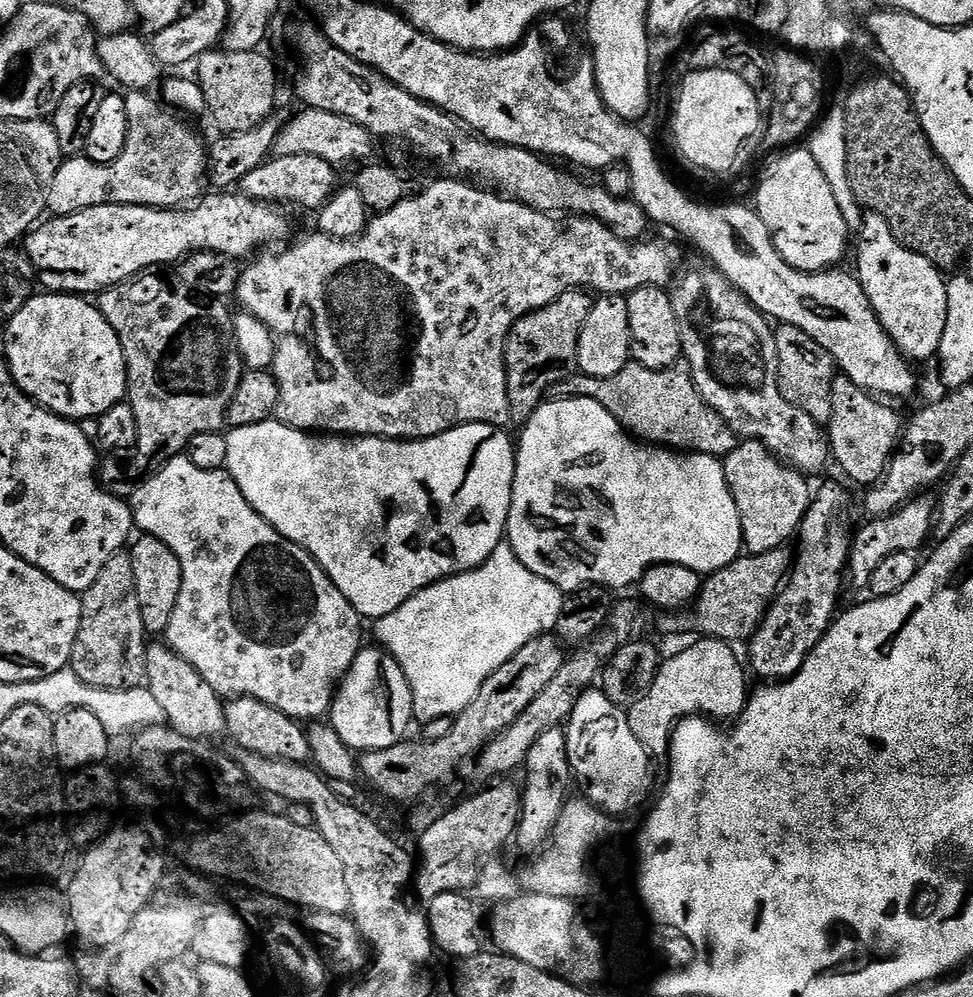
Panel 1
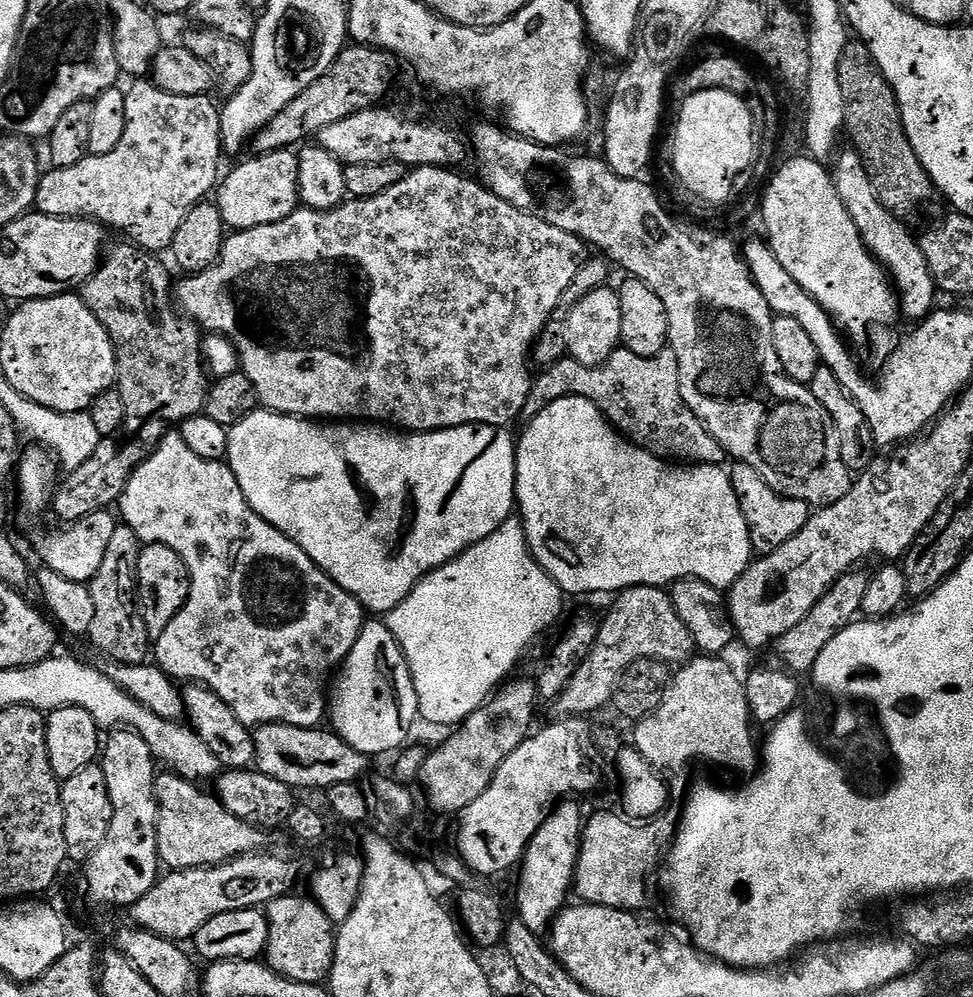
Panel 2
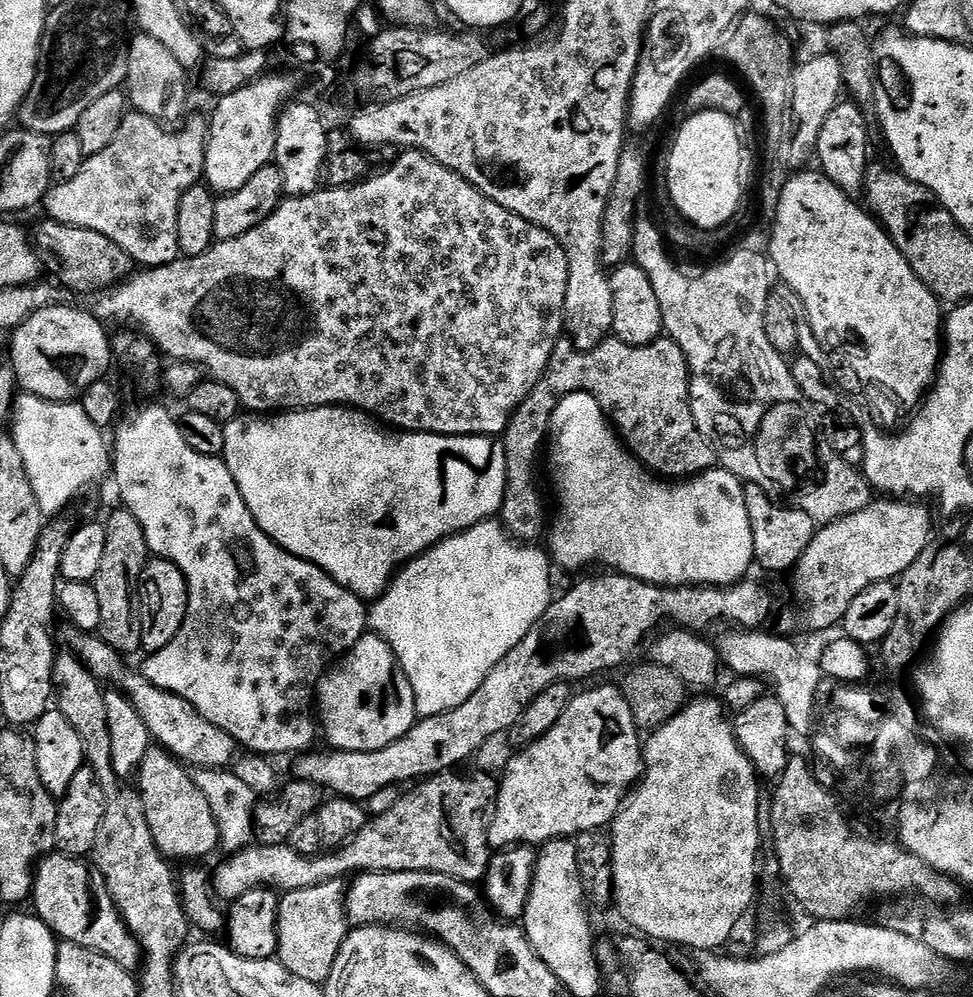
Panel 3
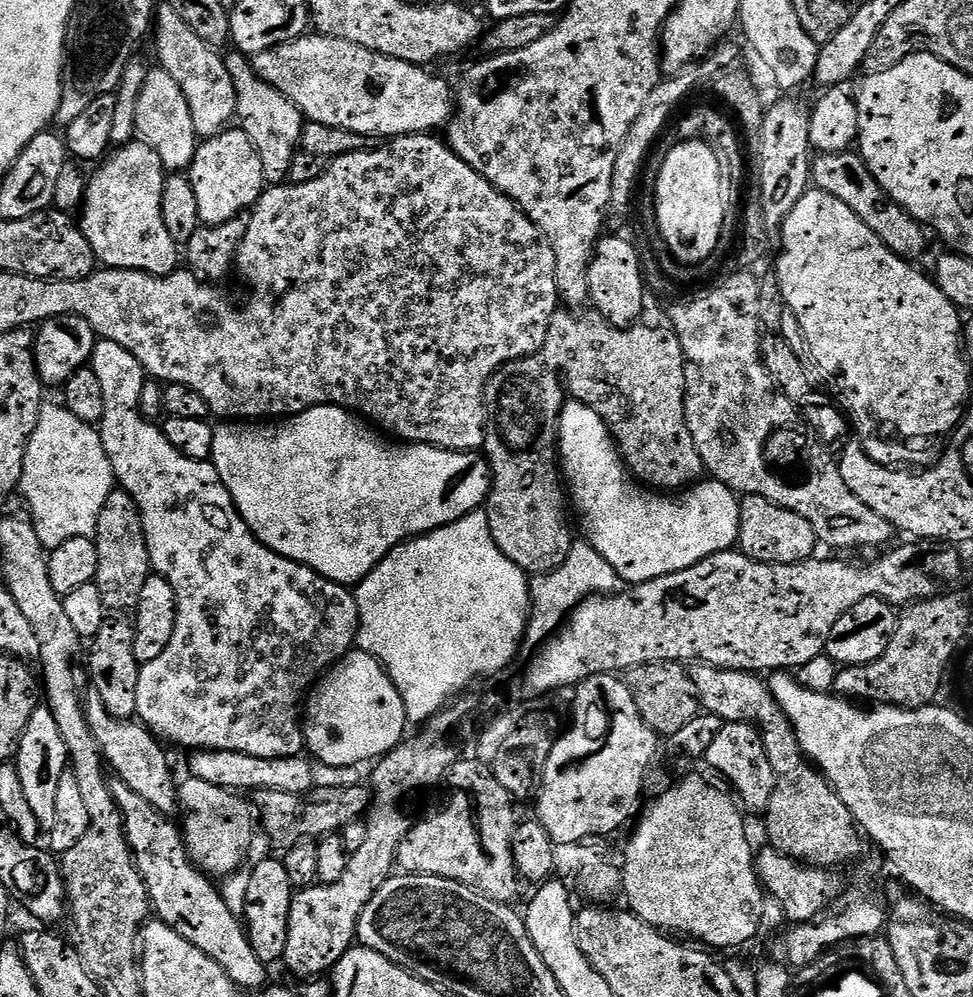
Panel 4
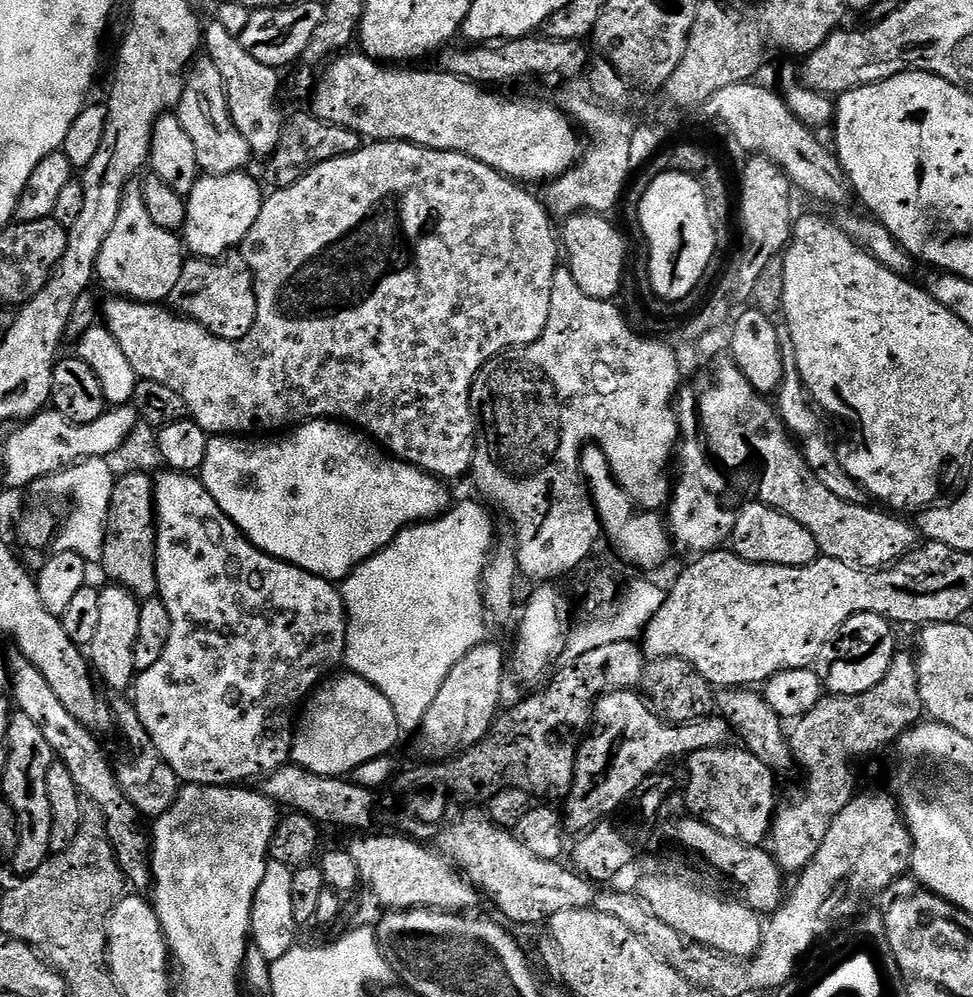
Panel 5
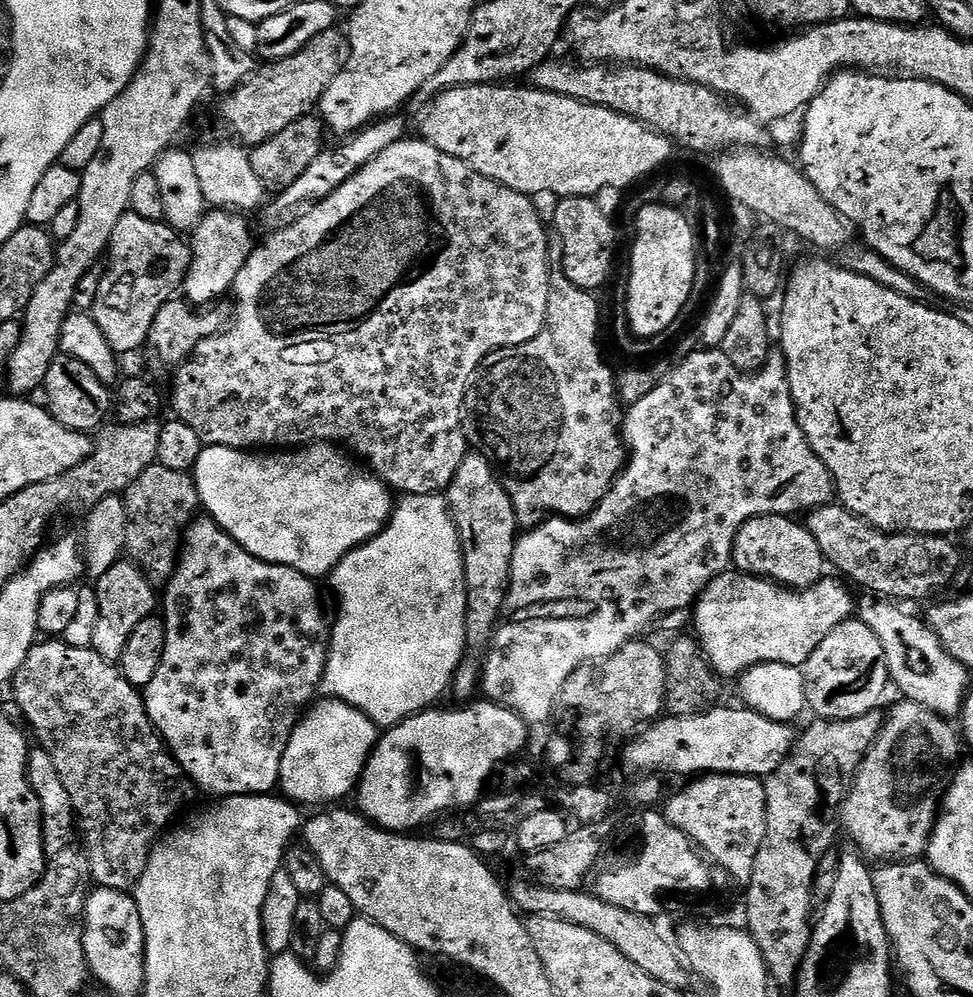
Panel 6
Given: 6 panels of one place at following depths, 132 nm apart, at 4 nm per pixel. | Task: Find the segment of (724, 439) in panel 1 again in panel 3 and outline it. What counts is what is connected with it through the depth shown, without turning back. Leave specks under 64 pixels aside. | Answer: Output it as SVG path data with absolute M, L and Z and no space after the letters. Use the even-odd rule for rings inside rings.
M562 338L550 354L544 376L532 387L528 397L512 413L508 428L502 434L506 450L506 490L498 516L505 529L521 542L536 542L545 535L544 500L536 485L536 463L542 456L536 453L536 440L547 441L552 427L552 415L561 398L575 392L590 394L602 406L621 441L630 449L633 456L653 473L664 478L687 478L698 476L717 467L716 447L700 433L694 422L692 402L688 398L688 363L682 350L670 338L661 338L646 346L630 346L615 338L604 340L598 346L583 352L575 348L571 340Z

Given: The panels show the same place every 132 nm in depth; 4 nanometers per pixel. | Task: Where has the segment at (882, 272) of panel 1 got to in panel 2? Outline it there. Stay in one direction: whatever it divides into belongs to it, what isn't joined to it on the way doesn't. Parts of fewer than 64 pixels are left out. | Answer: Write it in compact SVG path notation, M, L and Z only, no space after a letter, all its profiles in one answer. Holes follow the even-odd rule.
M845 148L844 153L841 151L835 157L830 168L832 181L838 190L838 198L842 198L842 206L846 206L850 218L854 218L854 226L858 226L862 242L888 273L899 297L899 311L905 317L908 315L913 322L919 322L937 307L938 289L928 269L926 258L914 232L912 236L911 230L904 225L905 221L896 213L886 210L886 206L882 206L882 198L878 198L878 190L874 190L874 182L870 182L866 166L855 148Z

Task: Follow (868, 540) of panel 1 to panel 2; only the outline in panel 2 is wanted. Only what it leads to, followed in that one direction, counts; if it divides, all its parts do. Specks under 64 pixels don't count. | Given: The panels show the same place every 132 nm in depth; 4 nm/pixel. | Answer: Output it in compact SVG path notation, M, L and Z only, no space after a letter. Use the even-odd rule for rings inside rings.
M853 570L846 573L820 599L818 606L814 606L814 610L810 610L810 614L806 614L806 618L801 624L794 626L794 630L790 630L790 634L782 634L782 638L776 640L774 651L776 651L777 658L781 660L777 661L787 671L793 674L811 673L812 667L818 662L818 654L822 654L822 650L826 650L829 642L833 638L838 638L838 634L842 634L842 630L846 630L846 626L853 624L861 615L860 607L862 597L866 594L869 573L860 571L864 570Z

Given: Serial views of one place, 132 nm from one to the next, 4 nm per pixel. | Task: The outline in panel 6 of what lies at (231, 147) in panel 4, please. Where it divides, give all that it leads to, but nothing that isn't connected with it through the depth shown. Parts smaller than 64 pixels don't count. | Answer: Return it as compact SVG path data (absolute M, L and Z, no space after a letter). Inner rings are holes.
M212 210L202 218L195 232L190 236L190 263L182 285L189 303L208 306L220 302L233 291L236 279L246 266L254 247L252 232L243 215L235 210Z

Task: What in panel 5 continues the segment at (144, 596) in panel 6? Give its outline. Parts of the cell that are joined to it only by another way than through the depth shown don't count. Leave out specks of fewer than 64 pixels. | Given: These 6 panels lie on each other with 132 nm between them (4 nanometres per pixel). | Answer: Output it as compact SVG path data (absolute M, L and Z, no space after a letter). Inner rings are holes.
M107 587L99 589L102 615L98 618L98 634L94 634L91 644L87 645L86 652L90 657L90 667L98 677L99 683L105 689L108 687L116 692L124 692L127 688L129 691L133 687L138 675L134 662L134 650L138 642L141 601L126 588Z

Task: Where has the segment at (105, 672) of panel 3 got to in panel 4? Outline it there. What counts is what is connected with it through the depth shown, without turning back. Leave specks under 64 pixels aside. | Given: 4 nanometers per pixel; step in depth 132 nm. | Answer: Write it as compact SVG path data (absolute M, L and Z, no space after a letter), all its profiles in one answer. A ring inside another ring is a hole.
M196 750L191 753L188 768L195 779L210 782L210 786L225 788L227 792L251 794L258 790L282 790L291 796L307 797L317 783L312 773L311 759L304 760L303 755L286 758L254 758L250 754L237 752L206 752Z

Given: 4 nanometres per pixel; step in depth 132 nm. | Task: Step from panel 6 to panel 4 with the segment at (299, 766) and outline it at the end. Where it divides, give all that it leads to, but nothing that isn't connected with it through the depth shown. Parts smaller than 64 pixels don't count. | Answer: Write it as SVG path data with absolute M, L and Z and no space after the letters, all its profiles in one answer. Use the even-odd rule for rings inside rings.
M353 650L340 663L332 665L311 689L306 700L306 715L303 717L302 727L307 751L312 751L311 755L317 761L320 759L328 768L352 768L355 764L364 764L367 760L372 762L385 756L391 748L405 739L404 728L409 727L409 722L402 694L396 689L380 660L369 652Z

